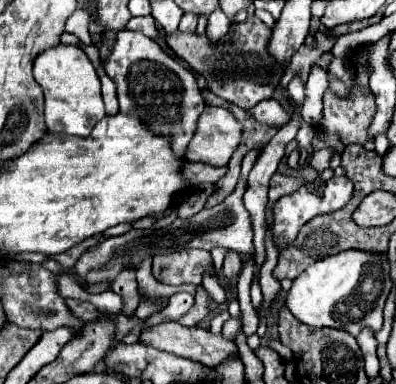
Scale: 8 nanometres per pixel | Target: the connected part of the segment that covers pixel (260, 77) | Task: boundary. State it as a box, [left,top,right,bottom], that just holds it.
[165,16,285,110]

